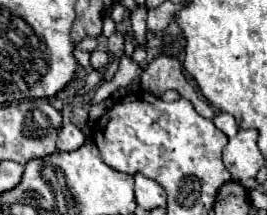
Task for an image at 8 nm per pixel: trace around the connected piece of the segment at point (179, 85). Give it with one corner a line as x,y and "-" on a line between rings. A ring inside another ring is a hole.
170,56
154,58
154,60
142,70
140,80
142,80
142,88
144,88
146,92
150,92
150,94
154,94
154,96
160,96
162,92
166,92
166,90
172,88
172,90
176,90
180,96
188,98
188,100
194,104
194,108
196,108
202,116
214,118
212,108
210,108
206,102
198,100
194,88
190,86
190,82
186,80
186,76
182,74
182,66
180,66
180,62
178,62
176,58
170,58

